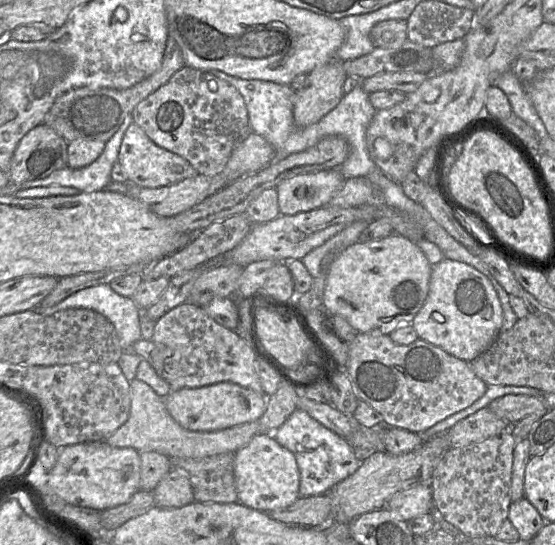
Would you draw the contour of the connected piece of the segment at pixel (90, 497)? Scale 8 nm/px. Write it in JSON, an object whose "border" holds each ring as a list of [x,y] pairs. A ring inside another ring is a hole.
{"border":[[[106,441],[84,442],[59,449],[56,465],[48,472],[48,484],[66,502],[96,511],[127,503],[140,491],[140,453],[117,448]]]}

